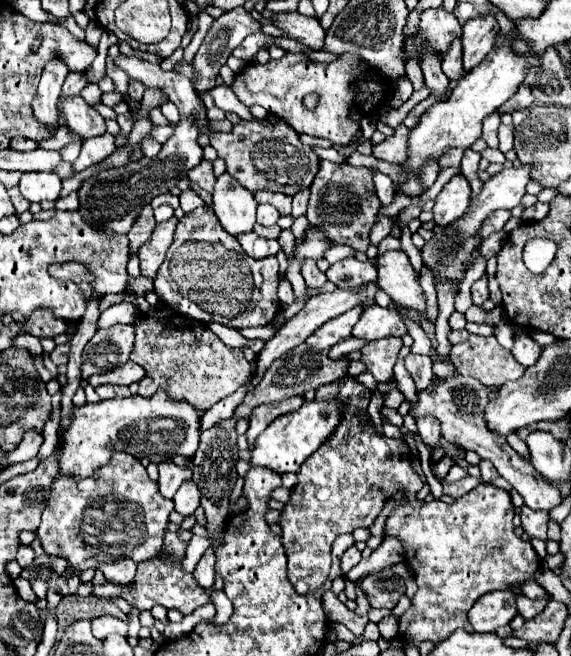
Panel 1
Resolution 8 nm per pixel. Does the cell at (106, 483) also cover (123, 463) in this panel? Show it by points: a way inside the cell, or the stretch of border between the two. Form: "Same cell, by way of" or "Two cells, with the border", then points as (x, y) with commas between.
Same cell, by way of (116, 475)

